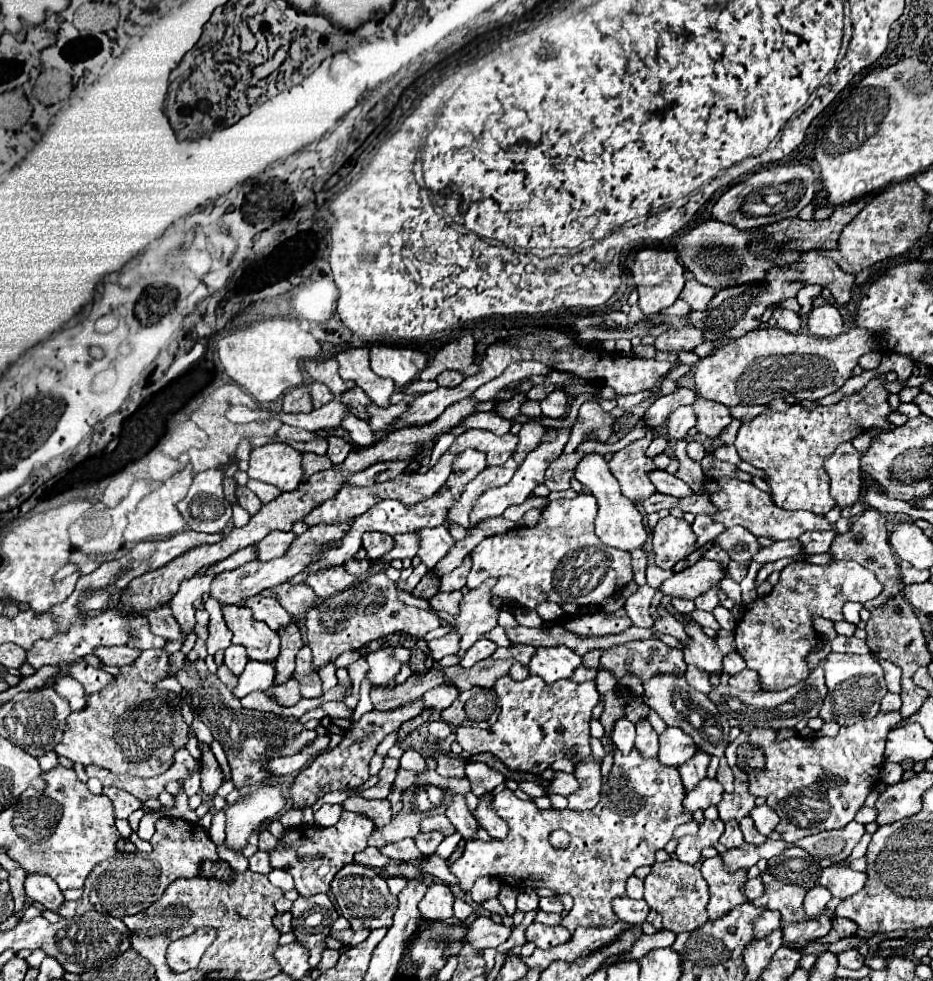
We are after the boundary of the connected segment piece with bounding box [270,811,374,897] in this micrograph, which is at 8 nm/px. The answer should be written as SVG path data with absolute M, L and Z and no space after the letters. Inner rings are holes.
M342 813L340 821L332 827L318 827L318 825L298 825L286 829L280 837L276 849L270 851L270 865L274 869L284 869L294 877L296 891L304 897L312 897L316 893L328 893L334 875L348 863L354 861L354 855L366 849L368 835L374 831L372 819L362 813Z

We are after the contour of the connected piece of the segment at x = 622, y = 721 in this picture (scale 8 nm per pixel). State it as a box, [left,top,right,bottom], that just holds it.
[610,717,636,753]

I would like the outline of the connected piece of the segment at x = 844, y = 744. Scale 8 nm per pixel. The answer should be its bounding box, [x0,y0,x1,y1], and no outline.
[750,711,902,843]

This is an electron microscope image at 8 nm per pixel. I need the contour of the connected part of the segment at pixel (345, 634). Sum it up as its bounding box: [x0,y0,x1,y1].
[306,573,440,667]

